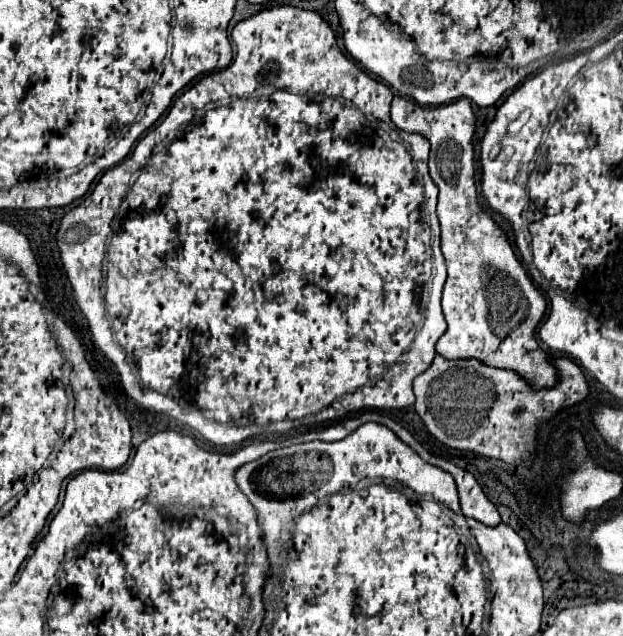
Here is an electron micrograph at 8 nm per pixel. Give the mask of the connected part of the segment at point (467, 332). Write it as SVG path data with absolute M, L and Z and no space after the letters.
M394 96L391 103L391 121L397 129L407 133L421 133L431 143L429 175L439 187L437 217L441 223L441 251L447 263L447 281L443 289L443 313L447 319L447 331L437 341L437 353L445 359L477 359L483 365L513 369L519 377L529 381L529 385L539 389L551 389L557 385L559 373L551 357L539 347L535 339L535 329L545 315L547 301L543 293L533 285L527 271L513 253L507 233L481 209L477 201L477 187L473 177L473 135L475 135L475 115L467 99L459 99L441 107L421 107L411 99Z

